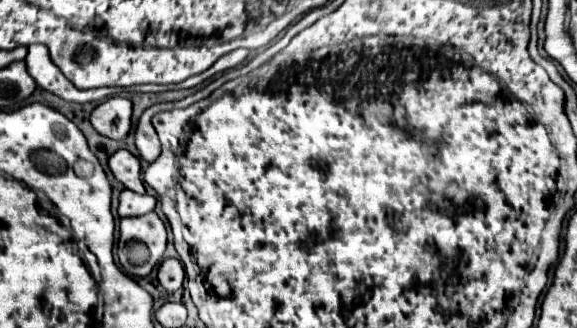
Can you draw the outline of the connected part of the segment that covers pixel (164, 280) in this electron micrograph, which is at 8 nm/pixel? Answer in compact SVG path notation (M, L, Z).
M167 258L161 262L159 266L159 272L157 272L157 278L159 278L159 284L167 290L167 292L175 292L181 288L183 284L183 266L179 260L175 258Z

